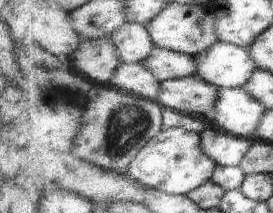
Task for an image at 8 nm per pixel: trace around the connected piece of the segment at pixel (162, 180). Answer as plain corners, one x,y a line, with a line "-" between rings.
183,128
164,129
132,163
130,174
140,183
170,194
189,196
213,180
218,165
206,154
202,134

